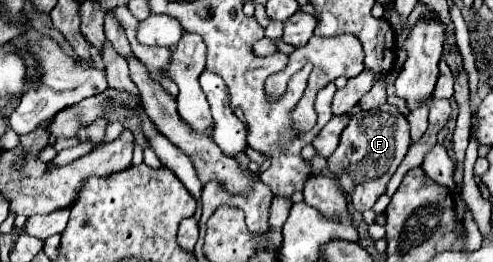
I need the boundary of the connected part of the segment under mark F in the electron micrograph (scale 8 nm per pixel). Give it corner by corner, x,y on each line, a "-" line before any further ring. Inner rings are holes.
382,105
372,111
360,111
350,117
340,135
338,149
328,157
328,169
348,193
352,207
362,213
372,209
378,197
386,191
386,183
396,173
410,147
410,127
406,117
394,105

